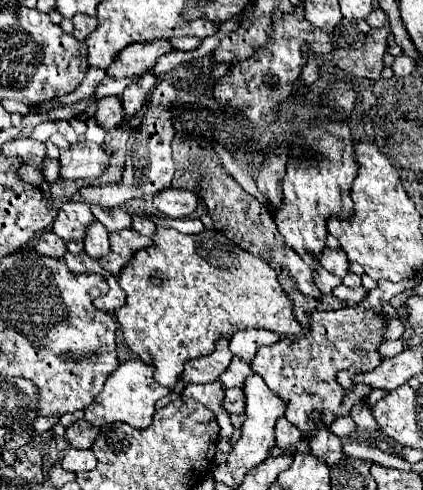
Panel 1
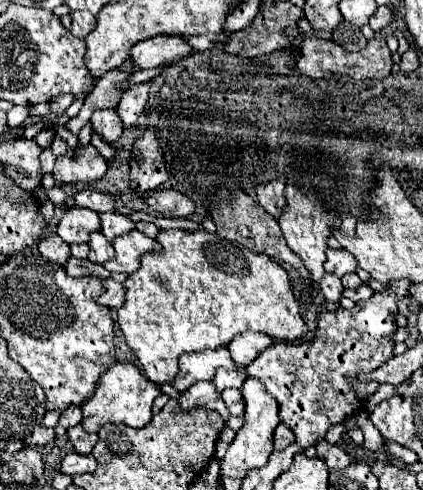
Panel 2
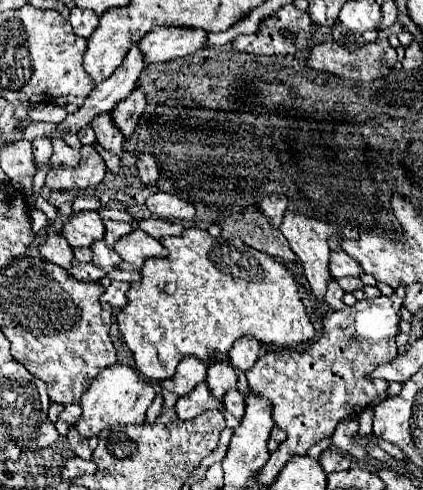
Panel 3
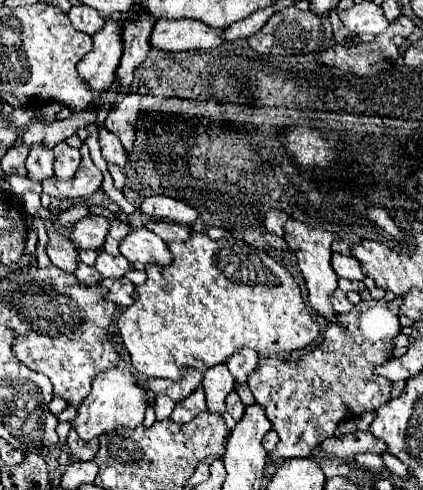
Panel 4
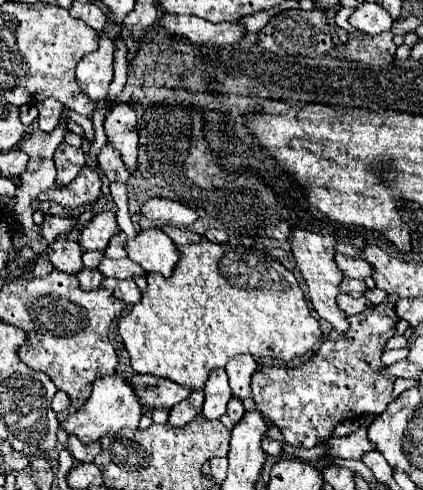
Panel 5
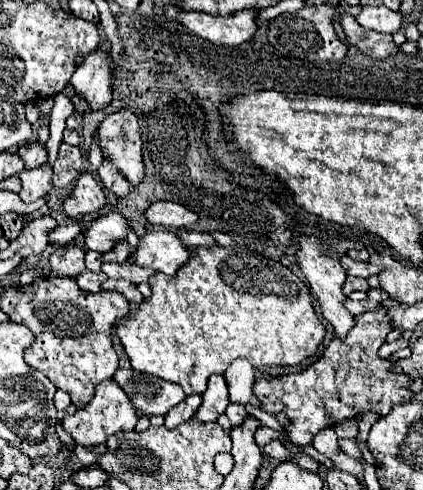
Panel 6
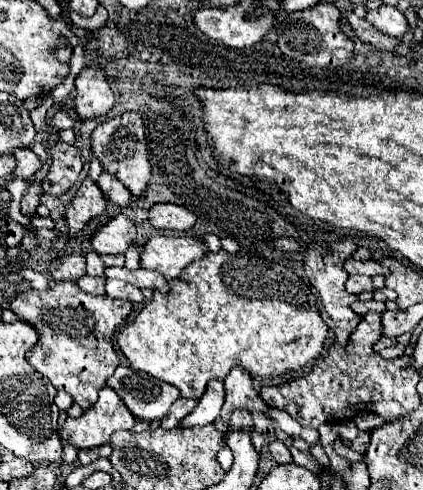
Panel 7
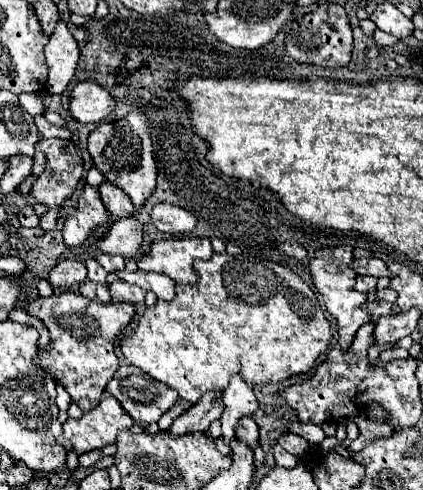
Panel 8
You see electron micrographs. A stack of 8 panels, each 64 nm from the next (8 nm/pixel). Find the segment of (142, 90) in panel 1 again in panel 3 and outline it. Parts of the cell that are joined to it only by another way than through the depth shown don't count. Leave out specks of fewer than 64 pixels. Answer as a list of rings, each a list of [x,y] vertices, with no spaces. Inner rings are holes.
[[[134,90],[126,100],[116,104],[116,108],[112,110],[112,120],[124,136],[130,136],[134,132],[140,116],[144,114],[144,106],[146,106],[146,96],[142,90]]]

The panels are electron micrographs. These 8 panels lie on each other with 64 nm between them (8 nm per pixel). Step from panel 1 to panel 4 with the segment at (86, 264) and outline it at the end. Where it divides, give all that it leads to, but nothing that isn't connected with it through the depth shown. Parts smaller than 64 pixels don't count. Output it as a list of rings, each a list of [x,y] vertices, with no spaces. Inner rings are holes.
[[[84,262],[78,264],[74,276],[76,276],[82,284],[88,284],[88,286],[94,286],[94,284],[100,282],[100,274],[96,272],[96,268],[94,268],[94,266],[86,266]]]

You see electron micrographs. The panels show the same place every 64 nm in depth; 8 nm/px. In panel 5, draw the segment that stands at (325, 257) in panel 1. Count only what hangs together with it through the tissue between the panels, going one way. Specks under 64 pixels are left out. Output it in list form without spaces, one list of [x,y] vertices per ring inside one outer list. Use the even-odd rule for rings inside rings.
[[[336,254],[334,256],[336,260],[336,266],[342,270],[342,274],[346,278],[368,278],[372,276],[372,266],[368,262],[364,262],[362,258],[348,258],[348,256],[342,256],[342,254]]]

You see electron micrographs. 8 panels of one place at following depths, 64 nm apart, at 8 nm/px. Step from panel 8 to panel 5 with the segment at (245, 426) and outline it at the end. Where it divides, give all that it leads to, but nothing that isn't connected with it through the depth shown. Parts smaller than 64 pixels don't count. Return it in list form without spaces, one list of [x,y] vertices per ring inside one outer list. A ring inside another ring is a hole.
[[[232,396],[230,402],[228,402],[228,416],[230,416],[234,422],[238,422],[238,420],[244,416],[242,400],[236,400],[236,396]]]

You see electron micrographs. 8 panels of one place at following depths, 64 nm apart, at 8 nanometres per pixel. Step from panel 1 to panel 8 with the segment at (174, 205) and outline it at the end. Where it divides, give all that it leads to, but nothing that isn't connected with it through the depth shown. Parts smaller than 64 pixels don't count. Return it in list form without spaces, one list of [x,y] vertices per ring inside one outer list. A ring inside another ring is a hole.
[[[156,204],[150,212],[150,218],[158,230],[170,234],[190,232],[196,226],[196,216],[174,204]]]

